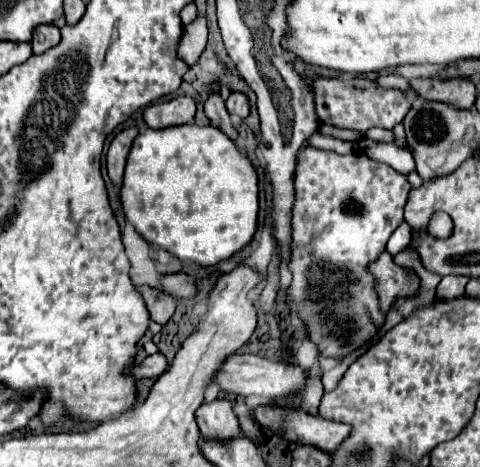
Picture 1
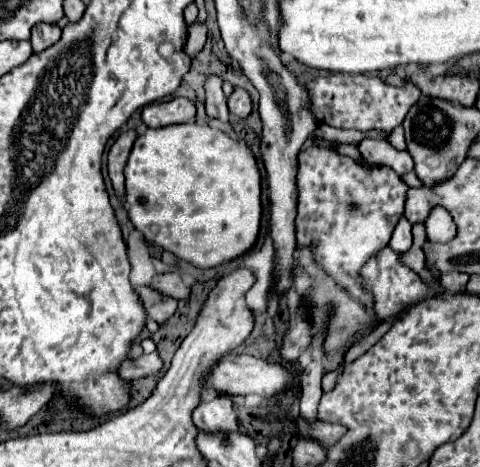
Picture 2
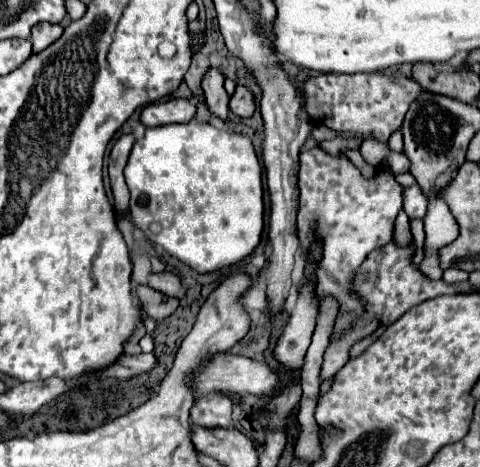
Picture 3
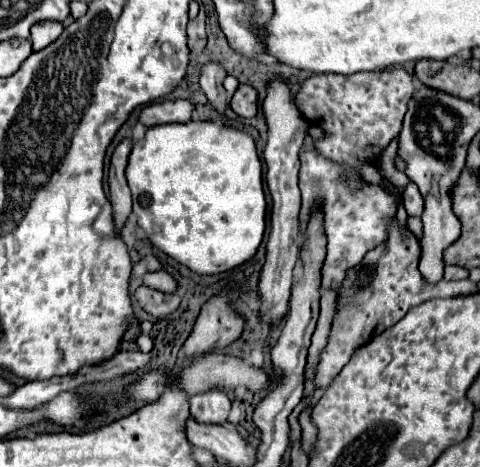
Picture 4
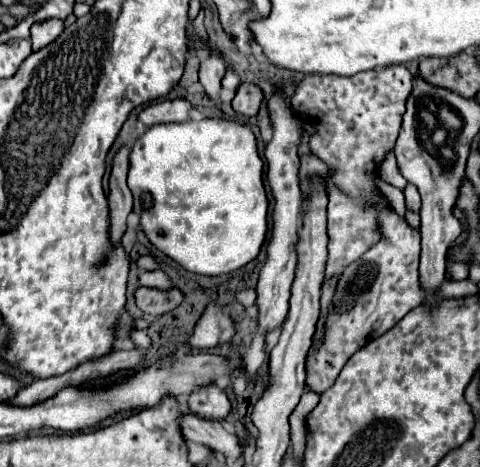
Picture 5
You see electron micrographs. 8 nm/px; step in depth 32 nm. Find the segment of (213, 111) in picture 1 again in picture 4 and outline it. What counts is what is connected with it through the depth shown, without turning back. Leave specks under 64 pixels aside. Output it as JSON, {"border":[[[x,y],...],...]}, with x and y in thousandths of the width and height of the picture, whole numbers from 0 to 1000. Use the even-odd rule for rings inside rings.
{"border":[[[429,137],[421,146],[421,163],[417,163],[417,184],[433,210],[433,218],[442,223],[442,231],[467,248],[471,244],[471,227],[475,227],[475,214],[471,214],[471,193],[463,184],[471,167],[471,154],[458,137]]]}

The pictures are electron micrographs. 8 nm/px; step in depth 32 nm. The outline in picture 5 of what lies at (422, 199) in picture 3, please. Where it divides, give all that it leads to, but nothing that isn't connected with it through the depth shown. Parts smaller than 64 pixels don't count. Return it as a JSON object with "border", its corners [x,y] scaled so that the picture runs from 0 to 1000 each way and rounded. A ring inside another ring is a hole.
{"border":[[[850,398],[842,407],[842,420],[846,420],[846,445],[858,450],[858,454],[875,454],[875,415],[863,398]]]}

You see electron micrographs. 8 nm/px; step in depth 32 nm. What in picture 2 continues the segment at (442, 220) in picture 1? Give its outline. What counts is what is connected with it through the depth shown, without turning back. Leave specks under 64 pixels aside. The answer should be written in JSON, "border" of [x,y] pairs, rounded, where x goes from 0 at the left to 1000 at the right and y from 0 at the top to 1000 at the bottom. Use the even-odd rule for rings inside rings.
{"border":[[[904,445],[888,471],[888,501],[900,518],[938,514],[950,497],[950,480],[942,463],[925,445]]]}

